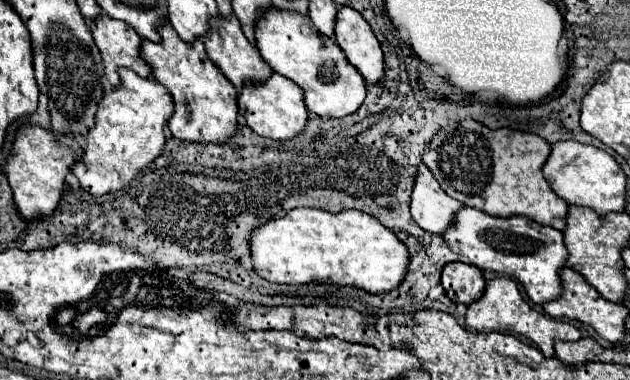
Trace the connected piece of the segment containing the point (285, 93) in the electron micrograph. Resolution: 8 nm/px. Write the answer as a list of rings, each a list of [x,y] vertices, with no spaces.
[[[275,72],[261,84],[245,82],[243,90],[237,96],[237,108],[239,108],[239,114],[247,120],[247,126],[251,130],[273,140],[293,138],[307,124],[307,106],[303,102],[303,90],[295,82]]]

